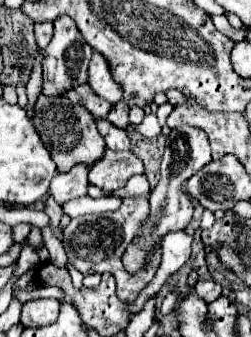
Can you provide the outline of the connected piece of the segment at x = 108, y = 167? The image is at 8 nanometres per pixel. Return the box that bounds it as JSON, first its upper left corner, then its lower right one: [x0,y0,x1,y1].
[88,149,144,191]

